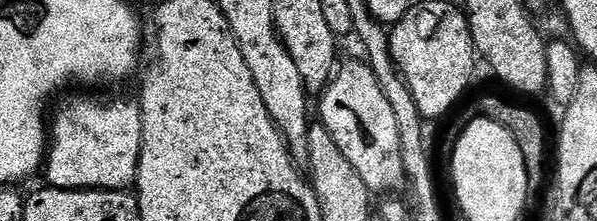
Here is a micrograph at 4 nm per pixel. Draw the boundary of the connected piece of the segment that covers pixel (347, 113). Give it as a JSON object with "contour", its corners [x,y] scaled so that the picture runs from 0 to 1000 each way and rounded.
{"contour":[[[586,276],[580,299],[561,326],[554,371],[538,425],[539,529],[538,561],[563,629],[573,683],[583,701],[583,729],[600,765],[600,787],[610,828],[628,878],[647,873],[652,855],[667,855],[682,814],[680,742],[673,715],[677,688],[677,606],[673,570],[667,561],[667,525],[657,484],[653,439],[640,394],[625,290],[606,276]]]}

